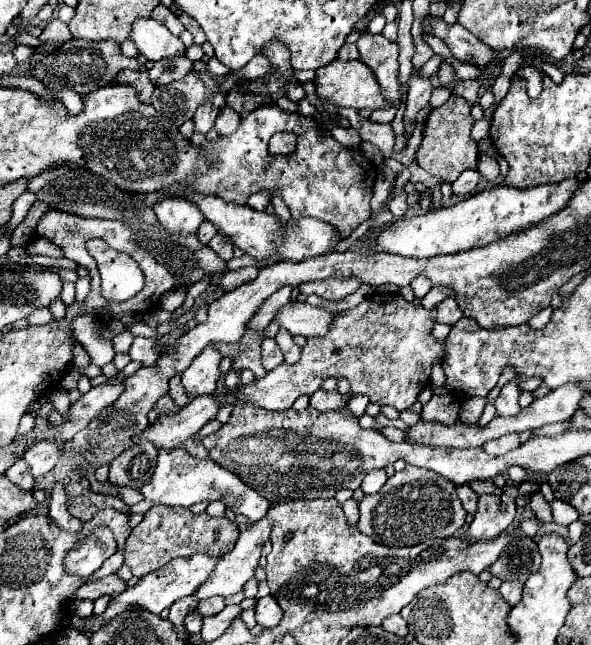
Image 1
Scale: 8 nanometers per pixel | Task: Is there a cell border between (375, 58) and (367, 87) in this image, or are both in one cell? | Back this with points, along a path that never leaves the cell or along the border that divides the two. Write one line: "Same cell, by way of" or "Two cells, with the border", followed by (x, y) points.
Two cells, with the border (359, 59), (361, 60), (361, 62), (364, 62), (375, 73), (378, 85), (381, 85), (382, 93), (385, 95), (385, 98), (390, 102), (391, 107)

